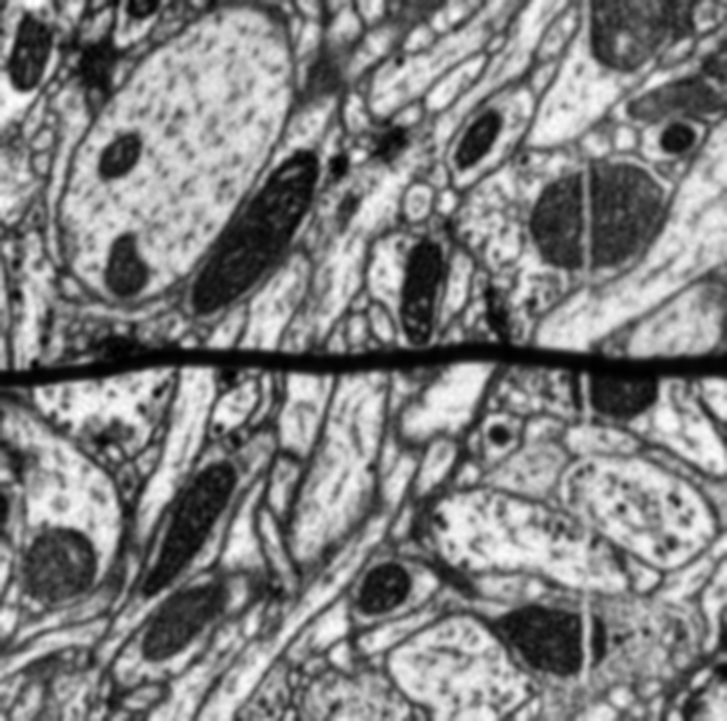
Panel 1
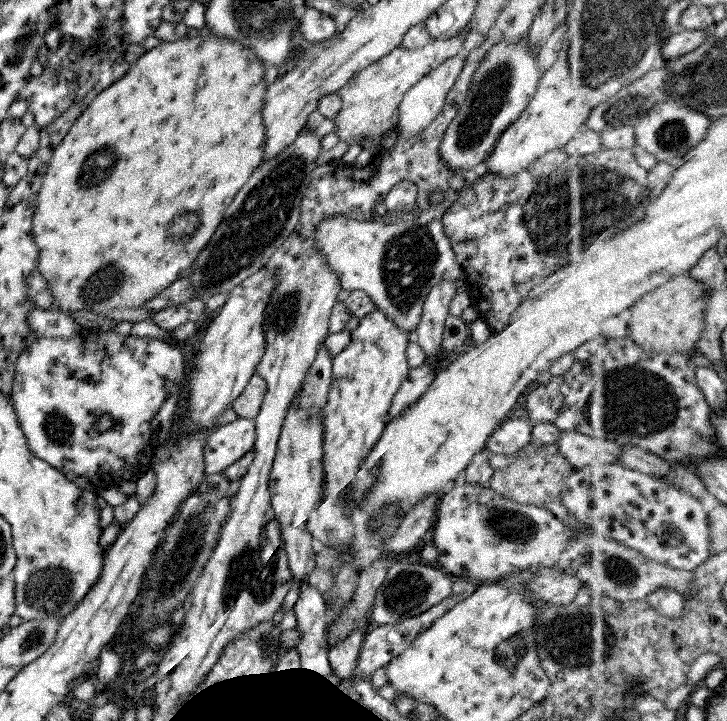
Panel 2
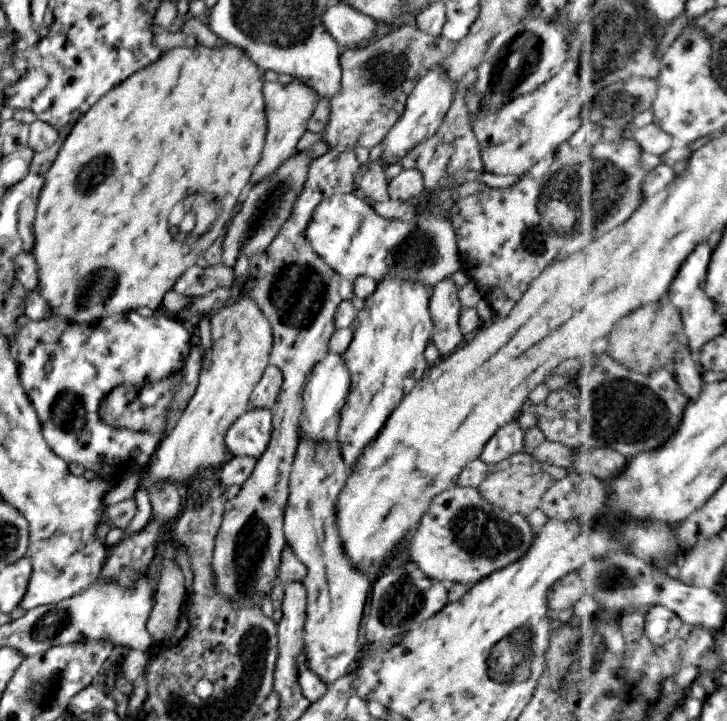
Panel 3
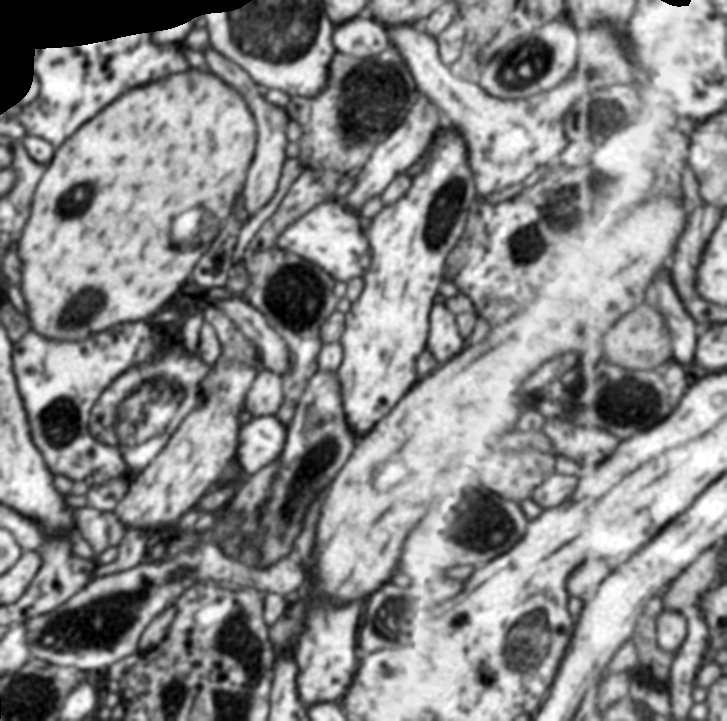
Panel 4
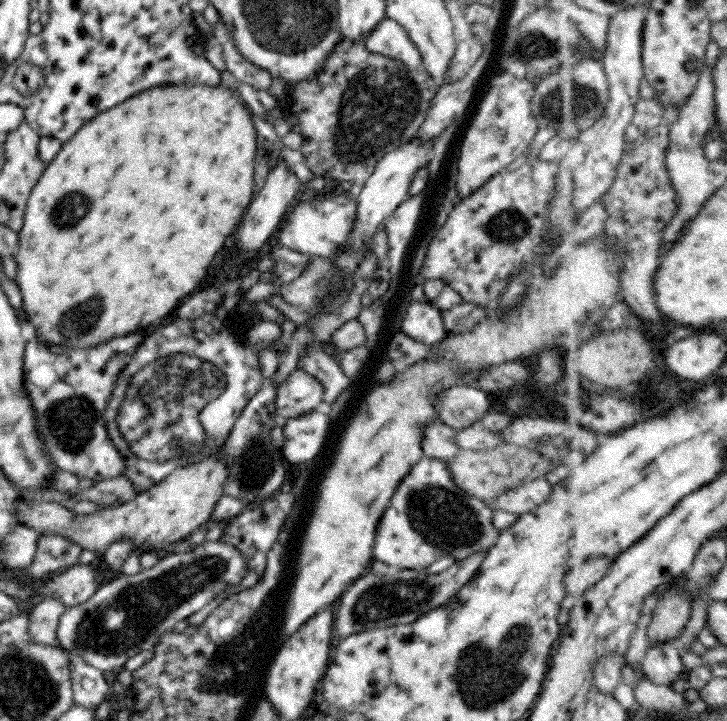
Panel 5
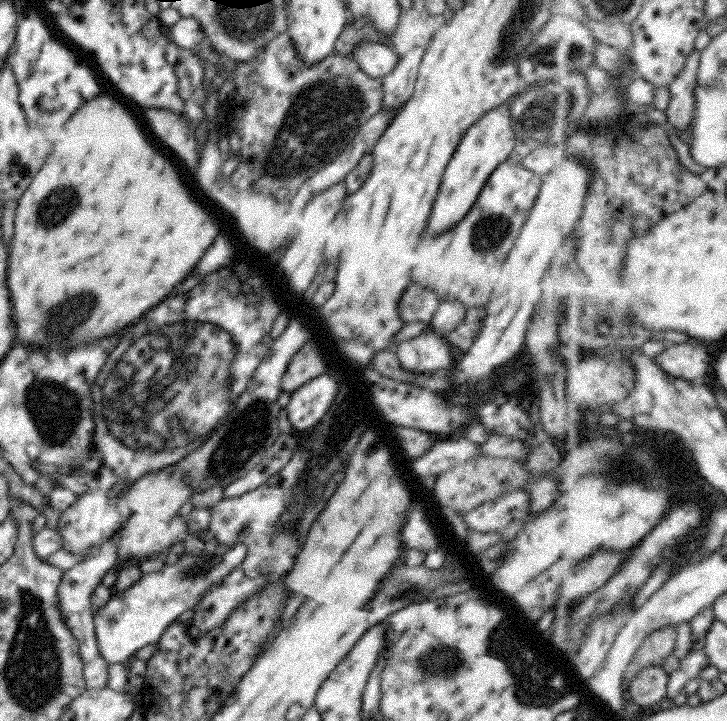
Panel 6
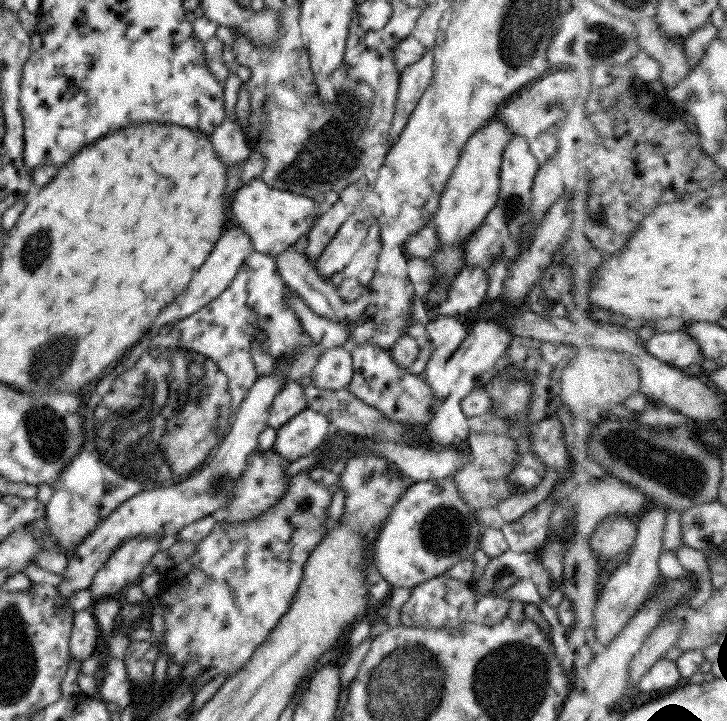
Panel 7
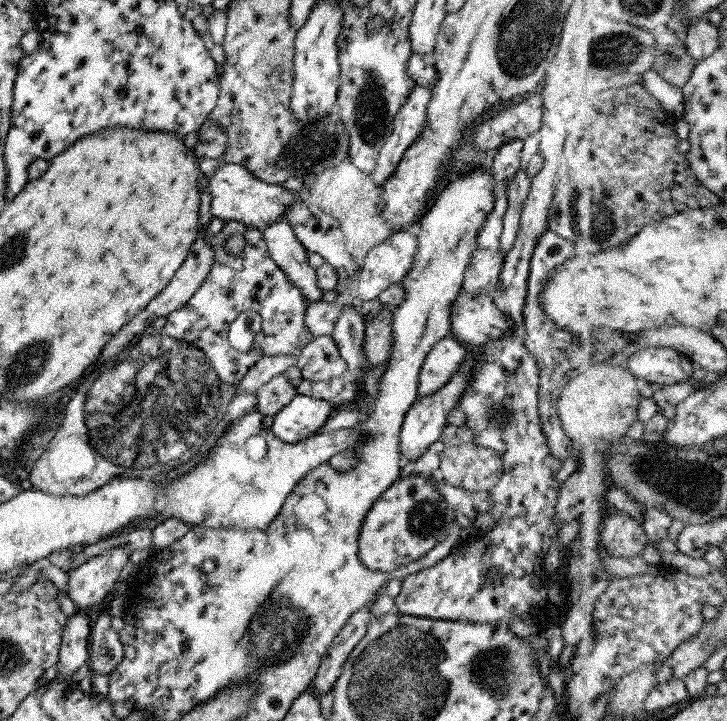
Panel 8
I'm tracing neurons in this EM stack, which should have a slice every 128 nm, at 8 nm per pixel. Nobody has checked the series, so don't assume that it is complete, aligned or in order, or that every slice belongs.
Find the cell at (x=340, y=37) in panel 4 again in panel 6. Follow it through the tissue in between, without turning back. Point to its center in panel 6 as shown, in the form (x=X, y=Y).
(x=377, y=62)

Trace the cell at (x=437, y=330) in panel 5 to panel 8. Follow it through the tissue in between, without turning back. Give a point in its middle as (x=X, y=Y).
(x=446, y=359)

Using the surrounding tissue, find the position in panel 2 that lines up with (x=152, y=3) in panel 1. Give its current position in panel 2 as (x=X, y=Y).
(x=141, y=4)

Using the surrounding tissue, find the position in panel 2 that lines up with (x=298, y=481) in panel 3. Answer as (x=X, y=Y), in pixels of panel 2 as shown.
(x=287, y=492)

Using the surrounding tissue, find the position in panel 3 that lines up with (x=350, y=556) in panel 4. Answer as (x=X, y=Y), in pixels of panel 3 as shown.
(x=354, y=547)

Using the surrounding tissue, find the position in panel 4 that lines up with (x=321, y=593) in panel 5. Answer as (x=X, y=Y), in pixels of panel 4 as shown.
(x=341, y=610)

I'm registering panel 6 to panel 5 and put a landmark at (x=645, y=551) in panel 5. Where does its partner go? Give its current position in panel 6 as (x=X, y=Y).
(x=637, y=558)

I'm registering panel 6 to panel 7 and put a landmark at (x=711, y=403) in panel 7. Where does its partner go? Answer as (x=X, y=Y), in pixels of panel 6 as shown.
(x=707, y=418)

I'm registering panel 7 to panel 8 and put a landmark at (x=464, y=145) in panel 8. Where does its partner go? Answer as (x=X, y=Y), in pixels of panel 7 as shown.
(x=458, y=132)

